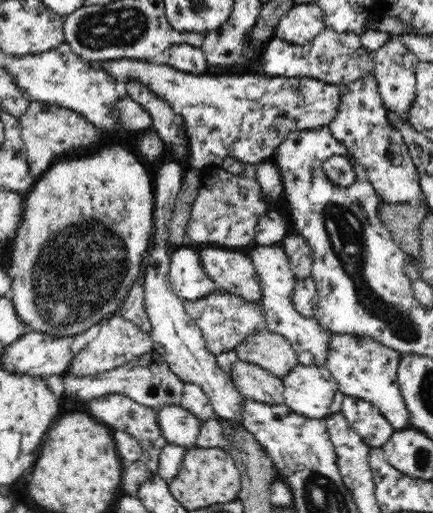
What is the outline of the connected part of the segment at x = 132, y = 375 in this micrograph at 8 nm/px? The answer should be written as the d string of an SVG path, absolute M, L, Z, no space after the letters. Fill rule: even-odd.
M153 349L124 365L96 376L74 377L62 375L64 395L76 395L78 399L90 401L105 395L122 394L136 403L158 410L167 405L181 405L185 383L170 370L170 365Z

